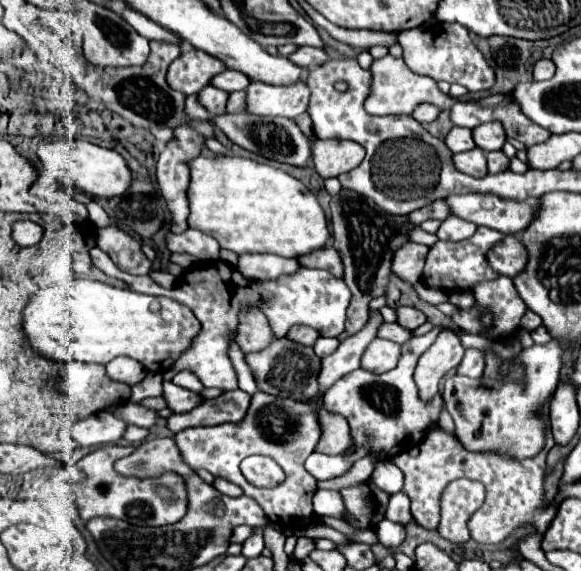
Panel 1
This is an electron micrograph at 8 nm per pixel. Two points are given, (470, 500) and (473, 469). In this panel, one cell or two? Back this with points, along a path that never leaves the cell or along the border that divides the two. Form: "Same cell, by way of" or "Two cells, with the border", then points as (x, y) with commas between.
Two cells, with the border (444, 492), (445, 488), (452, 481), (461, 478), (480, 481), (480, 483), (485, 485), (486, 498), (484, 504), (472, 515), (468, 523), (469, 528)

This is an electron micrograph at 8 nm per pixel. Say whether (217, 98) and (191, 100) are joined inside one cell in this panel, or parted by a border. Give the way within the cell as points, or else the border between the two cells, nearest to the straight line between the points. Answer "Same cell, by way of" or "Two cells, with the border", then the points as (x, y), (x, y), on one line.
Two cells, with the border (198, 94), (199, 102), (201, 103), (201, 106), (205, 107), (205, 110), (208, 110), (208, 113), (210, 114), (210, 119)

